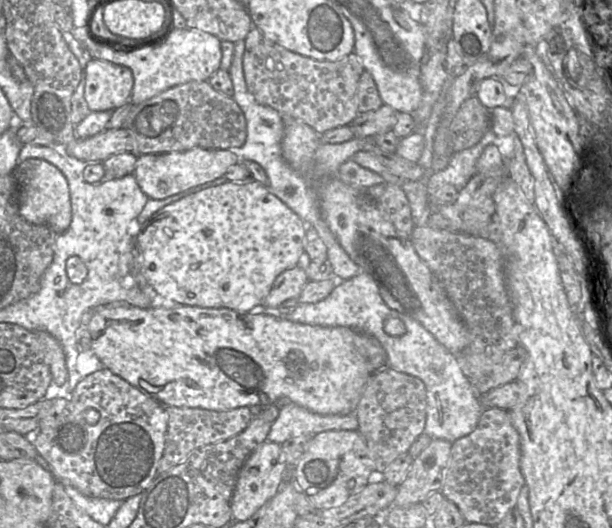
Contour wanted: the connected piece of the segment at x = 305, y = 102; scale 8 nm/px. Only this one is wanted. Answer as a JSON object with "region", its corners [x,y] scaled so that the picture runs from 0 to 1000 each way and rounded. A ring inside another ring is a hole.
{"region":[[[412,51],[400,72],[397,140],[405,172],[422,195],[441,201],[464,222],[493,227],[521,256],[551,241],[567,239],[583,222],[583,169],[595,133],[593,121],[578,98],[546,117],[520,116],[438,76],[418,51]]]}

